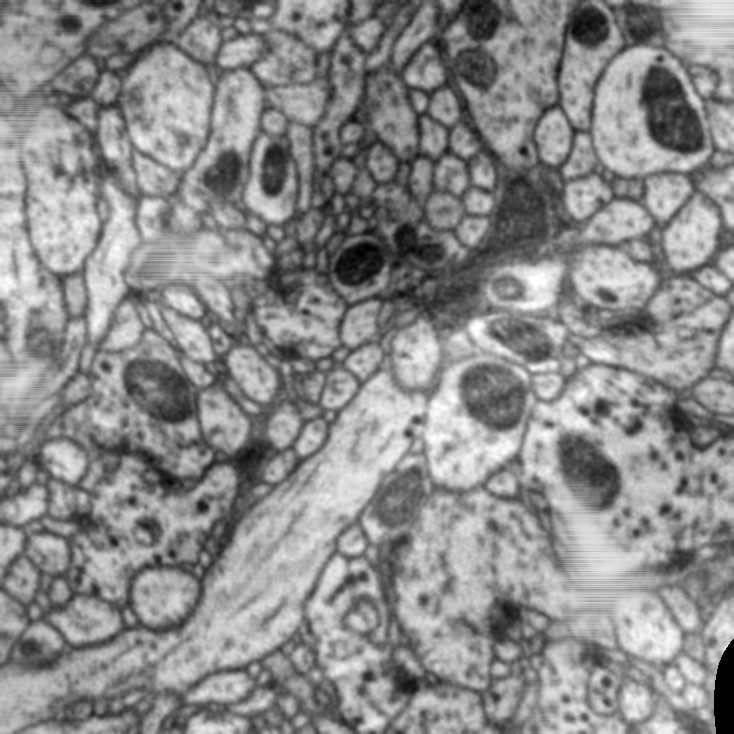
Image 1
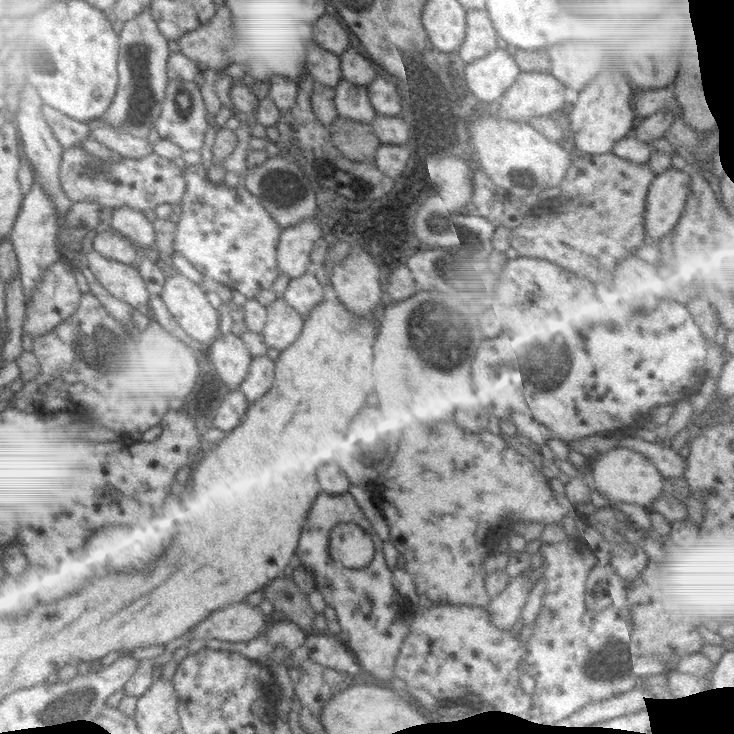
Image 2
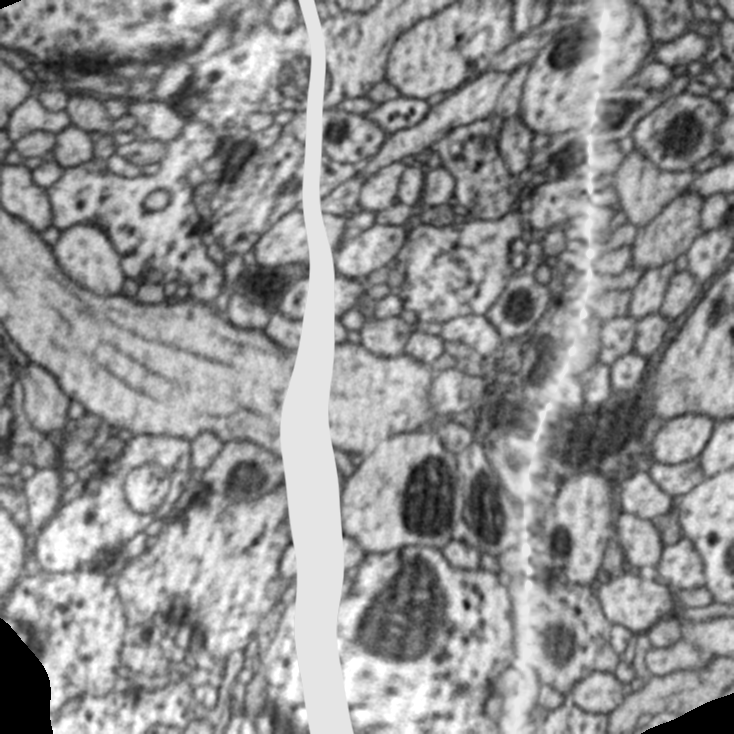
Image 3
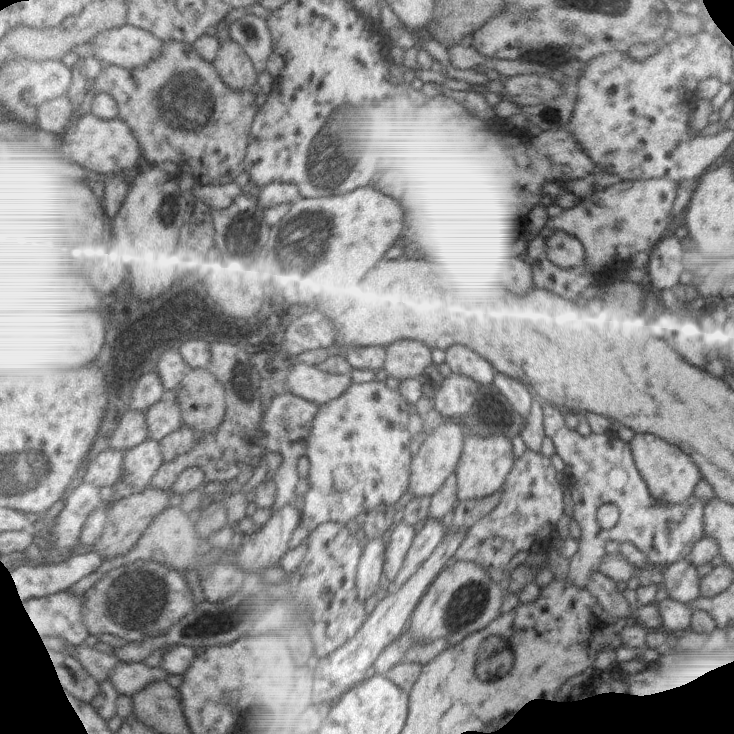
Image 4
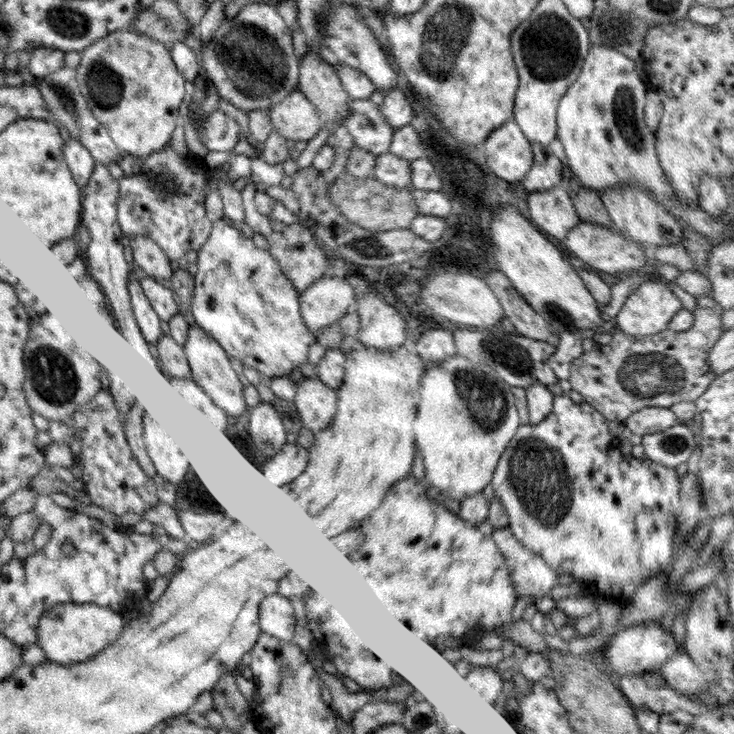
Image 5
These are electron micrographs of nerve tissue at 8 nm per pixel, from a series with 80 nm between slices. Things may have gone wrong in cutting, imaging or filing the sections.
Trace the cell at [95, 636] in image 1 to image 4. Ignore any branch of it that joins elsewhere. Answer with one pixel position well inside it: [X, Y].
[733, 528]

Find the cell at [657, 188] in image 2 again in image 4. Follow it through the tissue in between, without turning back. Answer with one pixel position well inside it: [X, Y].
[126, 46]

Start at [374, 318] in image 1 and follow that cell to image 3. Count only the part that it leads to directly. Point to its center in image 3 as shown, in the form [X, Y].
[477, 332]

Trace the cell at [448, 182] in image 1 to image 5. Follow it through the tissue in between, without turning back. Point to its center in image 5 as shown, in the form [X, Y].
[392, 170]

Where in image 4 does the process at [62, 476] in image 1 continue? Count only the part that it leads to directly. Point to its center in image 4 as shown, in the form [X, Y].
[602, 468]

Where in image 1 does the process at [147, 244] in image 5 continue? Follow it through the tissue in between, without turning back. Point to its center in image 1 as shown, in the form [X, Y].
[217, 297]

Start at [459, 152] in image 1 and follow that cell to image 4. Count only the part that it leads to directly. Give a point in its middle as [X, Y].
[131, 430]

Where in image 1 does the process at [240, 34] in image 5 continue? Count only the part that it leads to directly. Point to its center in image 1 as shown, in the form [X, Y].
[289, 62]

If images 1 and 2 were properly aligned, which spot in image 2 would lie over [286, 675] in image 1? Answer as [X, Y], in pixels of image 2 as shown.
[284, 603]

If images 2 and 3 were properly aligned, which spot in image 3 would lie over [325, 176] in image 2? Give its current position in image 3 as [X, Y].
[536, 343]

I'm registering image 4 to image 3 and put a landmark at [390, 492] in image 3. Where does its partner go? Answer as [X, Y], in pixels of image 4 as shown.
[356, 234]

